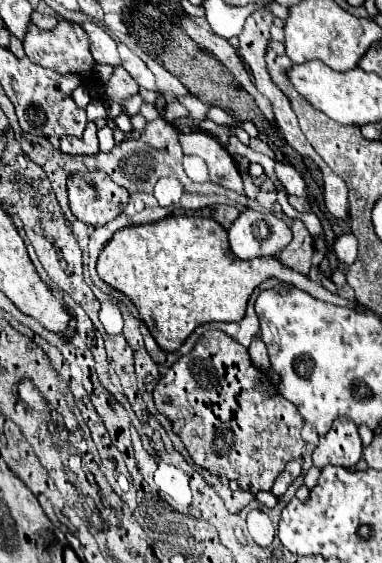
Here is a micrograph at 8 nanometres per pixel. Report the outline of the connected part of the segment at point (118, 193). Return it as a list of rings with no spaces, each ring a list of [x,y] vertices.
[[[102,171],[74,173],[68,177],[68,199],[72,215],[92,227],[102,227],[126,209],[130,193],[110,181]]]

